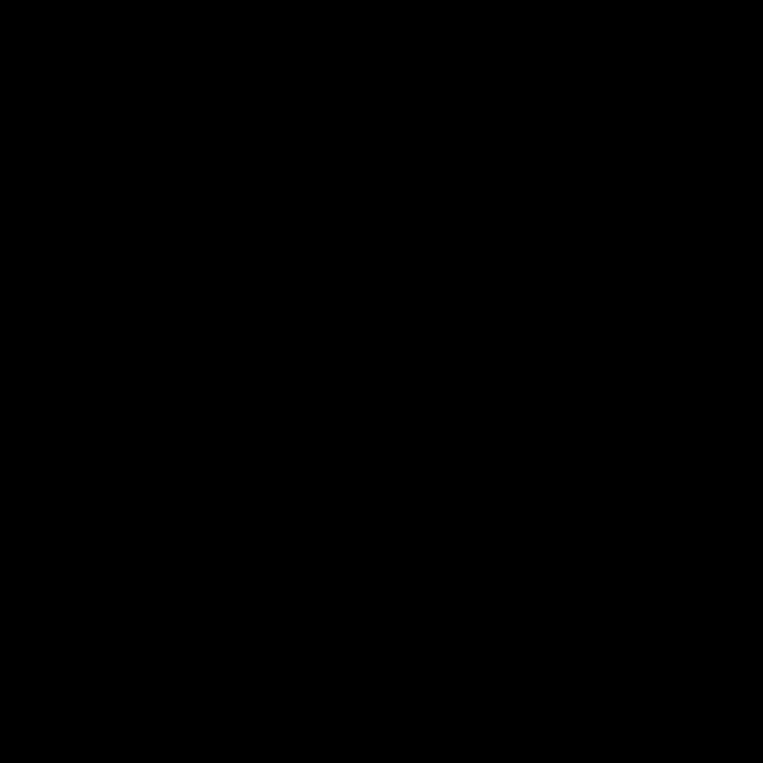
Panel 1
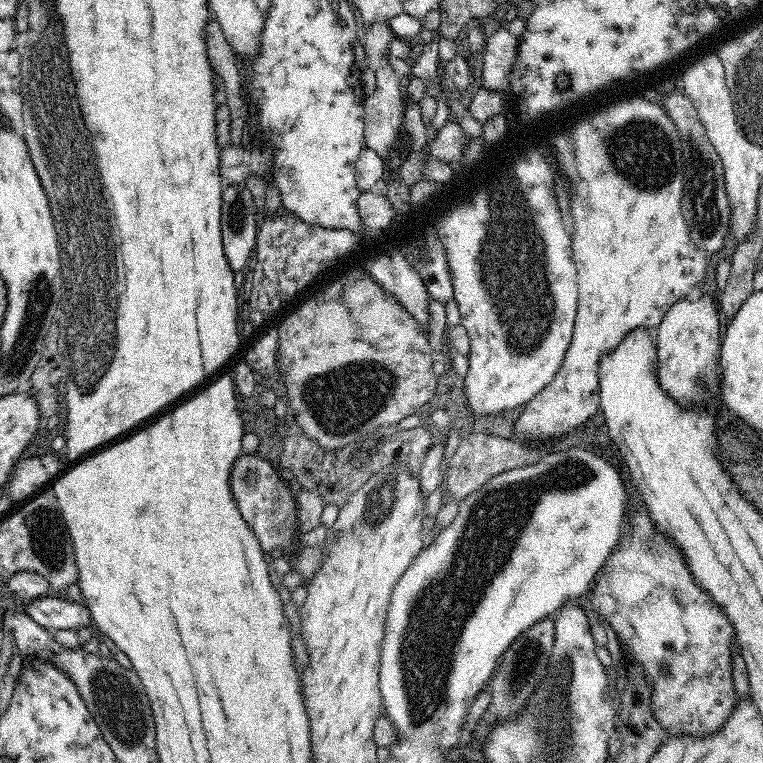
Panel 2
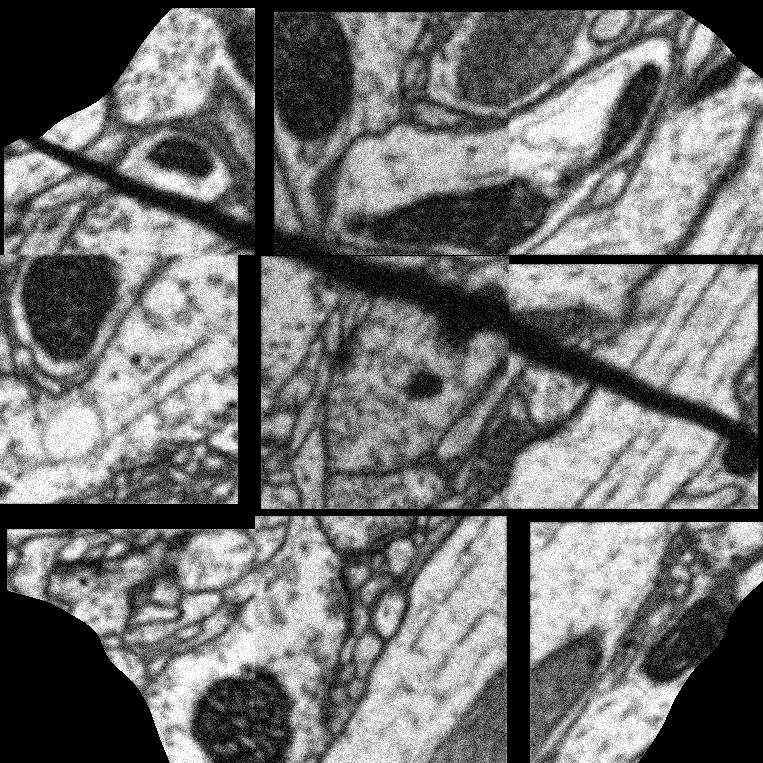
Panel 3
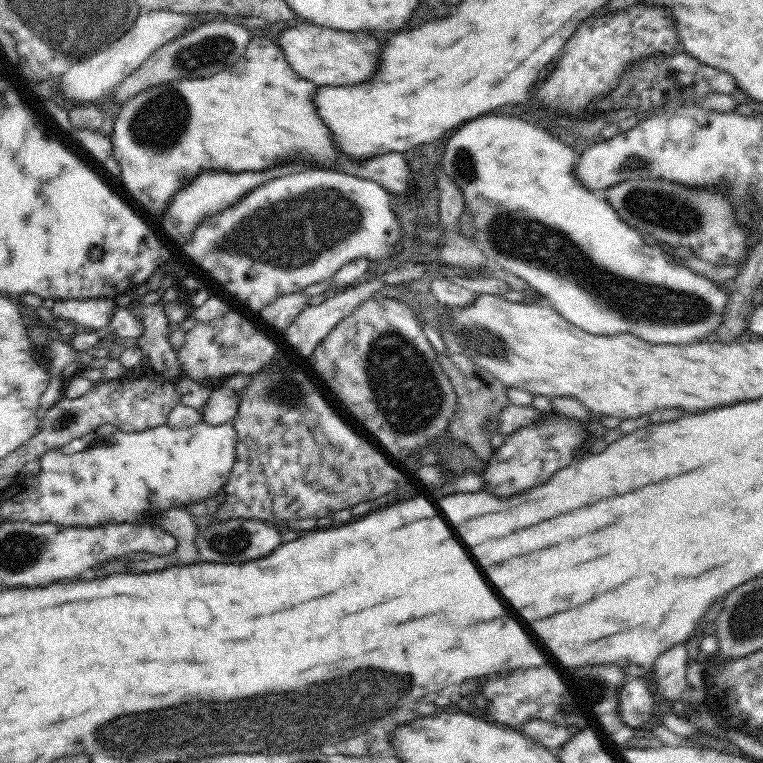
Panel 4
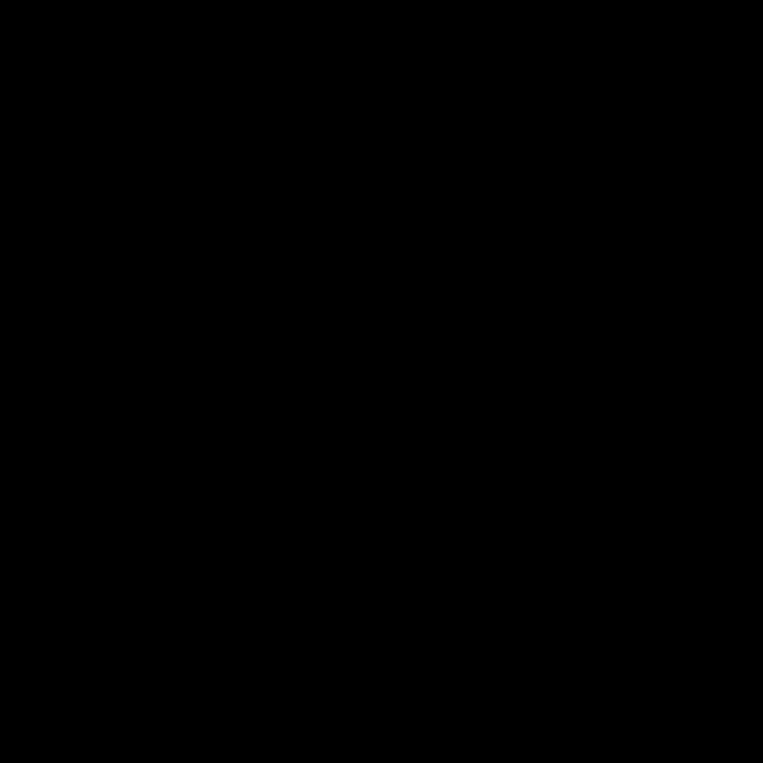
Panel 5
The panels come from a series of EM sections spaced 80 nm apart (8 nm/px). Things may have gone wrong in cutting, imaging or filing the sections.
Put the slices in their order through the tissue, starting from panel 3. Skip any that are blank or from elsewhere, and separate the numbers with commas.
3, 2, 4

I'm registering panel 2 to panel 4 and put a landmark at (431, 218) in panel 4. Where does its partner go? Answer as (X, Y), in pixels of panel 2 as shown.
(519, 434)

